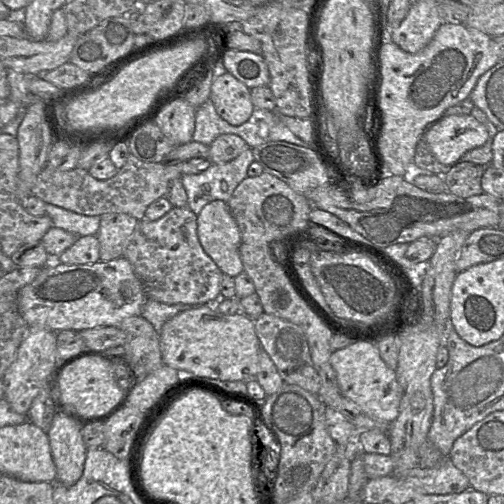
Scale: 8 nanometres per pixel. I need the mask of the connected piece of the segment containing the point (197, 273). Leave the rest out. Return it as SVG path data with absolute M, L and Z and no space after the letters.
M174 207L156 221L138 221L123 257L131 263L147 300L200 306L220 296L223 274L203 250L197 235L197 215L188 207Z

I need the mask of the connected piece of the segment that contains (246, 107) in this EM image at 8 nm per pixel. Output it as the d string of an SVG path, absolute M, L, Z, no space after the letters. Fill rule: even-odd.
M226 72L214 78L210 100L218 115L232 126L240 126L250 118L254 105L251 89Z

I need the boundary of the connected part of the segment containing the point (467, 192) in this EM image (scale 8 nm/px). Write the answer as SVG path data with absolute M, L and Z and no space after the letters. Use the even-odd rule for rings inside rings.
M459 162L444 176L448 191L458 197L468 198L483 192L481 178L486 166L472 162Z

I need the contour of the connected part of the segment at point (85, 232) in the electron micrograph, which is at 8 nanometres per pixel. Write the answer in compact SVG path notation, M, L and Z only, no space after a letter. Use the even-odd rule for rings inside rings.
M48 203L45 210L46 215L52 219L53 227L77 236L96 236L98 233L100 216L86 216Z

